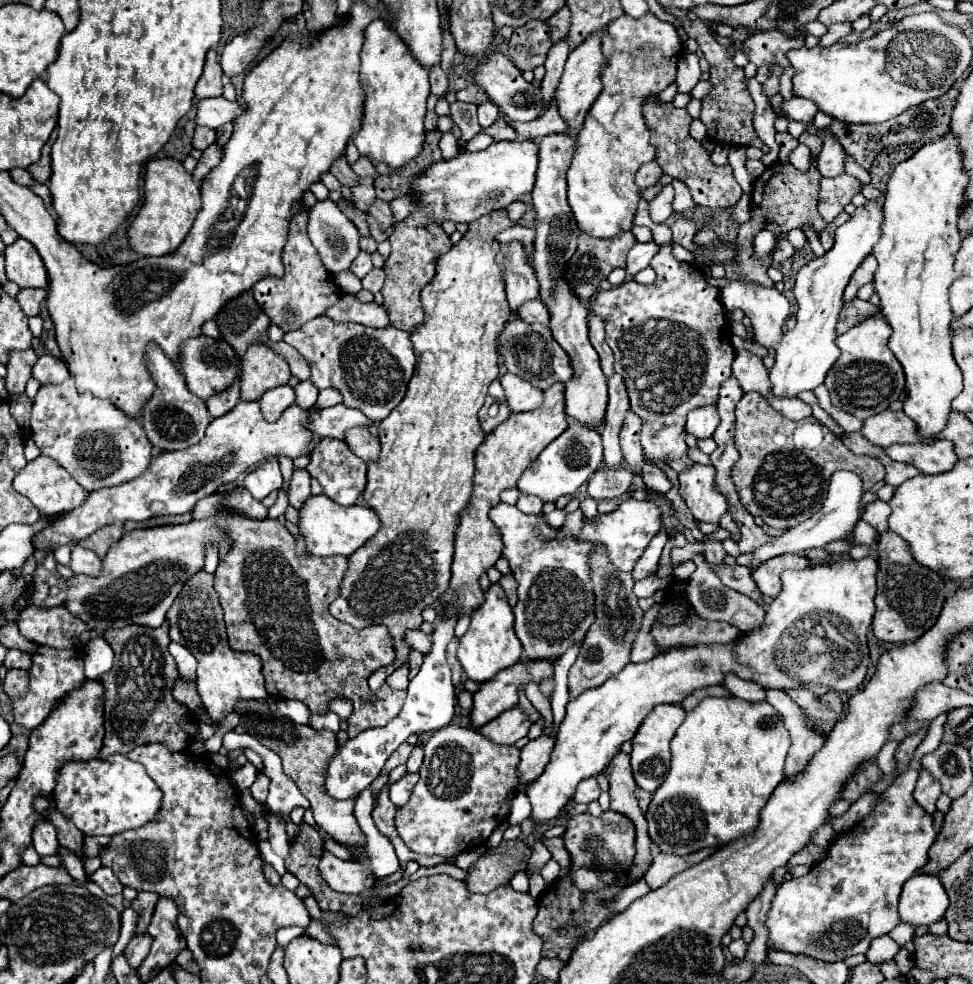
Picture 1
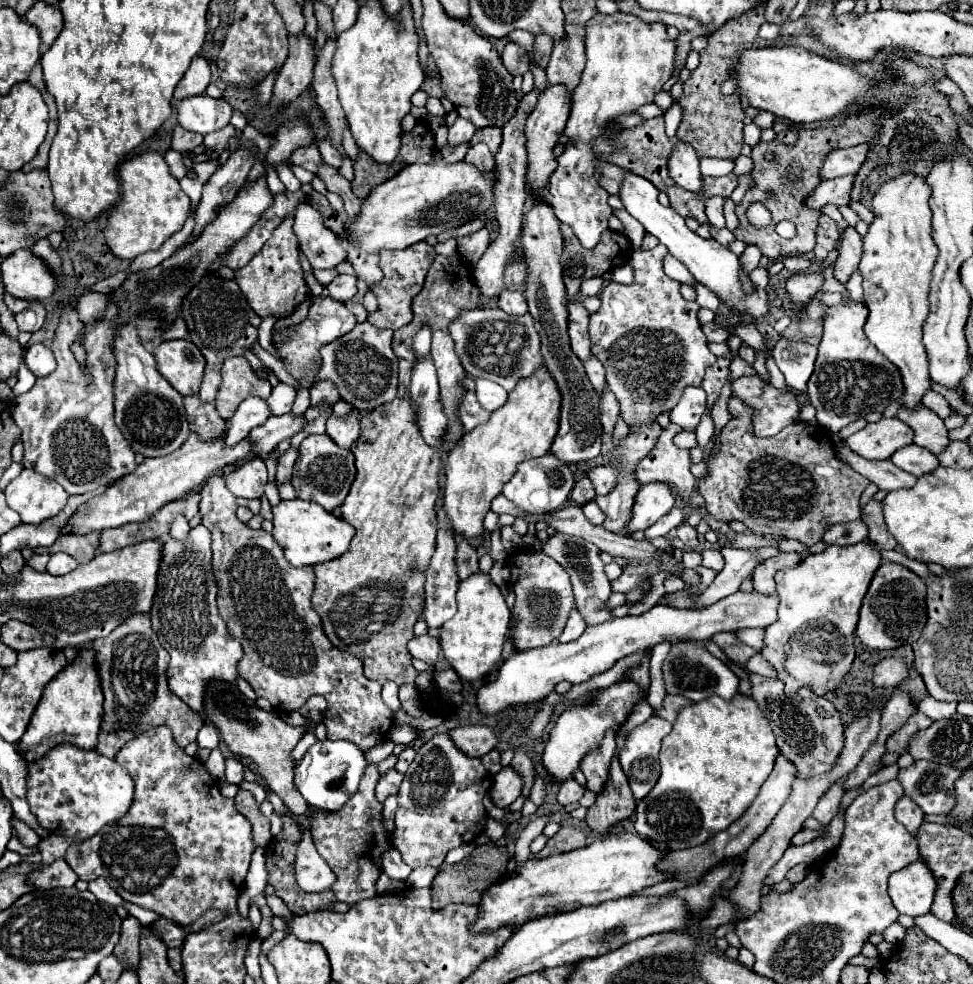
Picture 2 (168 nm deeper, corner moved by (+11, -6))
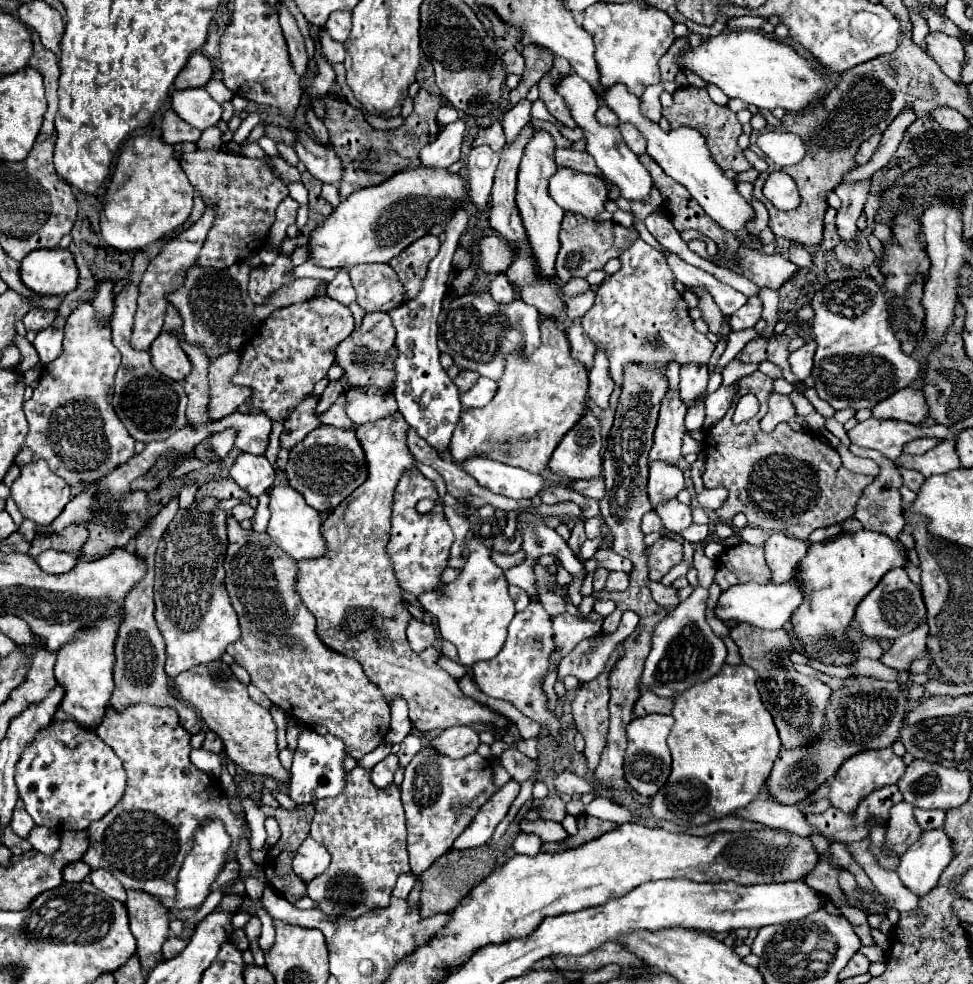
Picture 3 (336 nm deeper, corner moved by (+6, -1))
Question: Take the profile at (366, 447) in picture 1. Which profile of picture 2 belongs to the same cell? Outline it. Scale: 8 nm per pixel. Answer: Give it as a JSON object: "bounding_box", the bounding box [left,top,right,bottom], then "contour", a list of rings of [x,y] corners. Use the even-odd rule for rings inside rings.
{"bounding_box":[327,413,359,449],"contour":[[[355,413],[347,415],[347,419],[327,419],[327,435],[339,443],[343,449],[351,449],[359,439],[359,419]]]}

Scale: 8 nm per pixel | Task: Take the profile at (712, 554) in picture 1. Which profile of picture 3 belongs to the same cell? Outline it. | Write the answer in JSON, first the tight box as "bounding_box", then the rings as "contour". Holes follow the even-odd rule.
{"bounding_box":[654,498,692,532],"contour":[[[678,498],[672,500],[664,500],[662,504],[658,504],[654,508],[654,512],[660,516],[662,526],[666,530],[672,532],[682,532],[684,528],[688,528],[692,524],[692,514],[690,514],[690,506],[682,504]]]}

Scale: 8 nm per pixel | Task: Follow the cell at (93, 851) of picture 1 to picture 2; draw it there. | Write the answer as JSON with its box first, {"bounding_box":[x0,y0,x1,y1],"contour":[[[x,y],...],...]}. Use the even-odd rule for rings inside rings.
{"bounding_box":[37,835,77,865],"contour":[[[51,835],[51,839],[43,839],[37,845],[39,851],[41,851],[41,857],[43,857],[43,865],[51,865],[57,859],[65,859],[67,849],[71,845],[77,845],[77,841],[61,837],[61,835]]]}

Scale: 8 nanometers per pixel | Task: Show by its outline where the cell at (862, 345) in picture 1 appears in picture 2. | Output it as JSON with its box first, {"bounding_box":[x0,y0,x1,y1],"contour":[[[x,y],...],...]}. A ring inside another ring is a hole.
{"bounding_box":[807,301,903,433],"contour":[[[847,301],[847,305],[829,307],[825,315],[823,339],[819,343],[819,357],[815,371],[807,383],[811,405],[817,409],[819,427],[837,433],[841,427],[855,419],[867,417],[873,411],[883,413],[885,407],[901,399],[903,383],[899,369],[887,361],[865,337],[863,325],[867,307],[863,303]]]}

